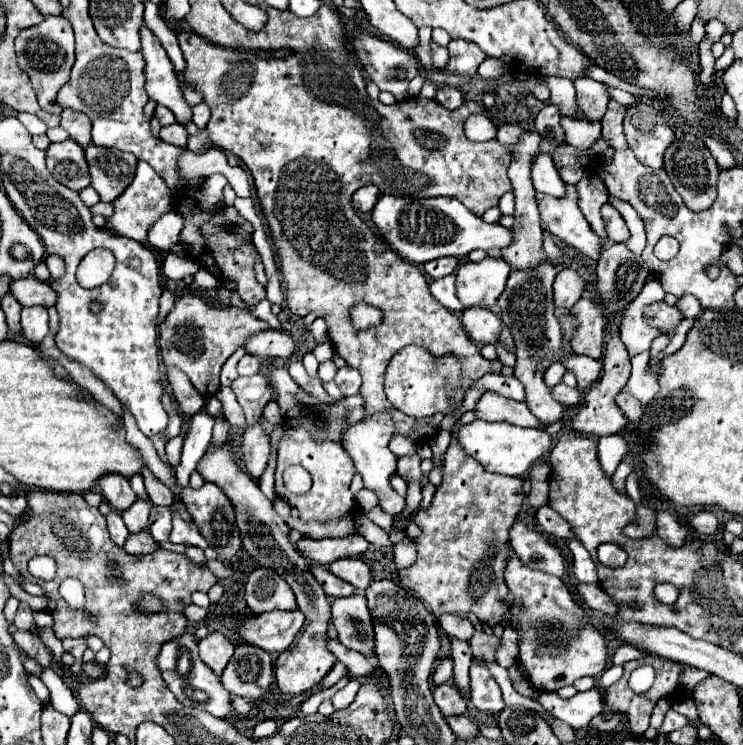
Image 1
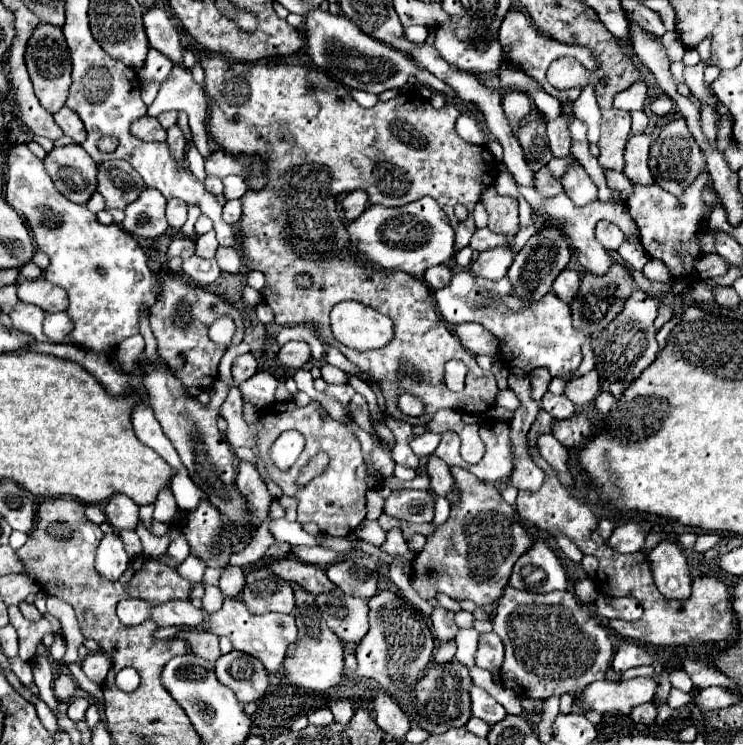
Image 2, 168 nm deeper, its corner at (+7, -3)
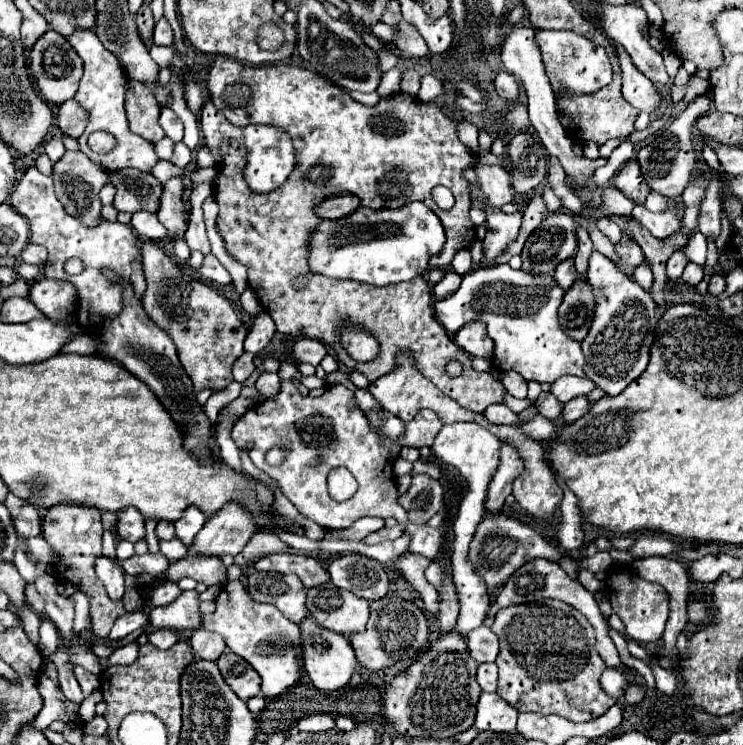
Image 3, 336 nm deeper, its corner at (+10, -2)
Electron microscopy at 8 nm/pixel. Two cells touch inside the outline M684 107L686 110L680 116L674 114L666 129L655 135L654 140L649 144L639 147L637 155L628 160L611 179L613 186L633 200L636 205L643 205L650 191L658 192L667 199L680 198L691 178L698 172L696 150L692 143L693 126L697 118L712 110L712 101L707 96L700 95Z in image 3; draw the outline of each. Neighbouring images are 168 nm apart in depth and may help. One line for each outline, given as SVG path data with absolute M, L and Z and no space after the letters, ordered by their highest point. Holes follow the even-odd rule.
M705 95L697 96L684 106L686 110L680 116L674 114L670 124L655 135L654 140L643 147L638 148L637 159L640 165L642 177L646 179L646 184L651 191L658 192L665 198L680 198L682 192L691 182L691 178L698 172L698 162L696 159L696 150L692 143L694 134L693 126L696 119L712 110L712 101Z
M636 156L628 160L628 162L620 168L618 174L611 179L611 183L615 188L622 191L627 198L633 200L636 205L643 205L651 191L648 184L646 184L646 179L642 177Z

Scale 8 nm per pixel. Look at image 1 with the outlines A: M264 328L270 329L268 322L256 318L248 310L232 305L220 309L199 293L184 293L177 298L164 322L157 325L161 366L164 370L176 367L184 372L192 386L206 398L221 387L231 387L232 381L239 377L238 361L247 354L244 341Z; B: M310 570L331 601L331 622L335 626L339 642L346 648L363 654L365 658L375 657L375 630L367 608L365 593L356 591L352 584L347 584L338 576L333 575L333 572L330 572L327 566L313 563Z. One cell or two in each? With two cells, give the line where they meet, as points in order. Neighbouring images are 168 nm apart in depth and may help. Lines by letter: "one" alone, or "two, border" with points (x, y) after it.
A: two, border (242, 347), (238, 347), (221, 366), (218, 376), (218, 383), (221, 386)
B: two, border (357, 592), (334, 597), (330, 600)

